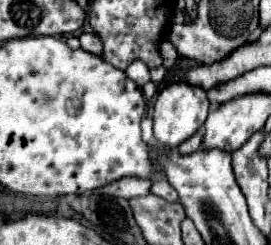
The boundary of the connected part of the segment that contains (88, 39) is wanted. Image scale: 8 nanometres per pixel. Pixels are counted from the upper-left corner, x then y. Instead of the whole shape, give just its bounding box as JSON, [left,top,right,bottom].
[80,29,104,55]

